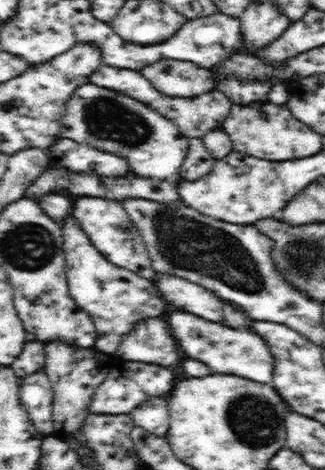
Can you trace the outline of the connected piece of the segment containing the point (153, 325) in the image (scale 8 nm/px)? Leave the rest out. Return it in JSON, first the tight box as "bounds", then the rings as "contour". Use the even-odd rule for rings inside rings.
{"bounds":[120,317,180,364],"contour":[[[163,317],[148,318],[140,320],[134,330],[124,336],[124,342],[120,346],[120,354],[126,360],[136,362],[154,362],[162,360],[162,364],[176,364],[180,360],[178,346],[175,338],[170,336],[168,325]],[[150,338],[150,340],[148,340]]]}

